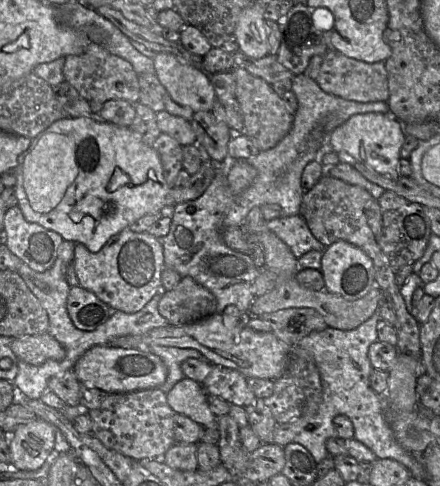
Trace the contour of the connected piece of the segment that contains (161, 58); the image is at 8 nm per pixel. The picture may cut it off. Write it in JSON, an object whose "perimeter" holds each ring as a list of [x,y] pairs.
{"perimeter":[[[169,52],[156,53],[154,68],[170,97],[193,112],[212,111],[216,99],[209,75]]]}

